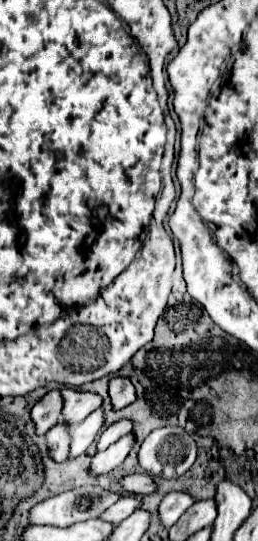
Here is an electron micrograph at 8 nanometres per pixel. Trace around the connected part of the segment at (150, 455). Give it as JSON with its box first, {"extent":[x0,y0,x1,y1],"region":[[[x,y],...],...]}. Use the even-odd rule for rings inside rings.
{"extent":[137,428,197,478],"region":[[[159,428],[151,432],[137,454],[139,466],[161,478],[179,478],[195,462],[197,448],[183,428]]]}

